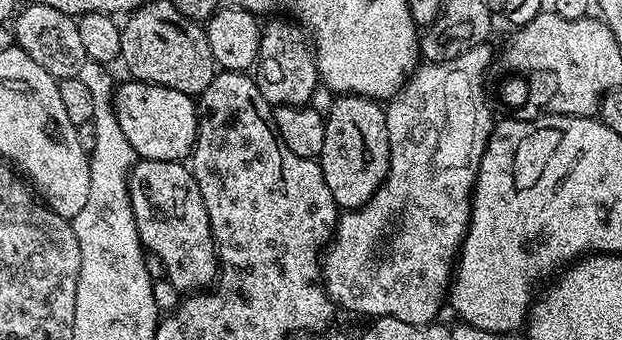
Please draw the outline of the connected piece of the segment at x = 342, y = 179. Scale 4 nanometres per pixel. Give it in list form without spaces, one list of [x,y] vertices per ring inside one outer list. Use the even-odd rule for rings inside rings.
[[[342,94],[335,99],[324,119],[324,150],[317,159],[322,165],[324,182],[328,182],[328,190],[332,190],[332,198],[338,203],[339,209],[361,208],[386,182],[390,169],[385,107],[366,96]]]

